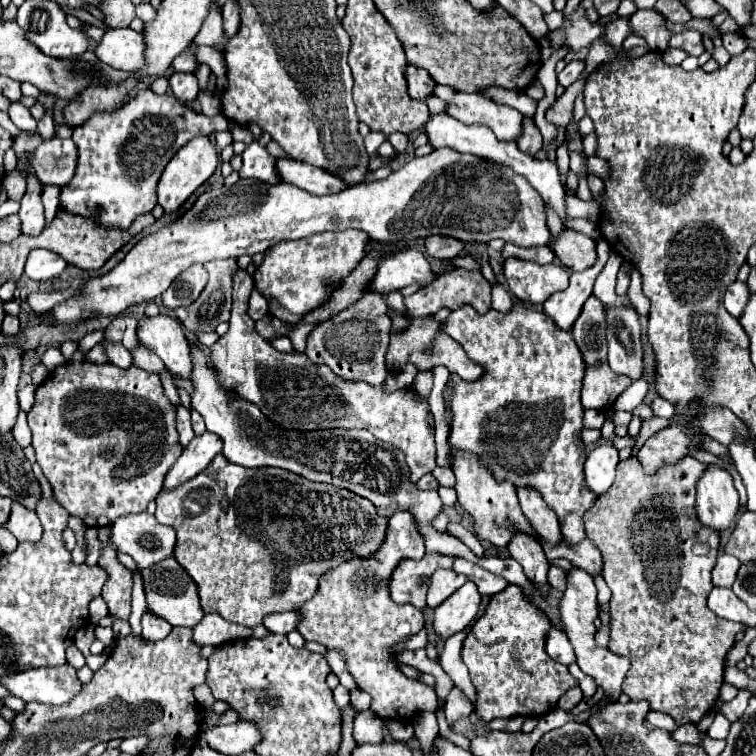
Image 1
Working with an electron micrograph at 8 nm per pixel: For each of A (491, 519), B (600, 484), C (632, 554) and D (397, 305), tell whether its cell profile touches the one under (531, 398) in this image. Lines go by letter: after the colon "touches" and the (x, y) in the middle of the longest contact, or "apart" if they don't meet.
A: touches (484, 468)
B: touches (584, 478)
C: touches (584, 515)
D: touches (466, 354)

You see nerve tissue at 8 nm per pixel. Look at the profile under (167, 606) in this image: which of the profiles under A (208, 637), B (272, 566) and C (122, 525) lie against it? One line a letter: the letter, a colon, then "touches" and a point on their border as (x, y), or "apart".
A: touches (198, 621)
B: touches (194, 582)
C: touches (157, 562)

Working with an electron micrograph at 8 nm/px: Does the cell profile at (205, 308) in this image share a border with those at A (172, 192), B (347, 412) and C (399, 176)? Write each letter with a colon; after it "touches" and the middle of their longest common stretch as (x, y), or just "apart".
A: apart
B: touches (231, 293)
C: touches (220, 259)

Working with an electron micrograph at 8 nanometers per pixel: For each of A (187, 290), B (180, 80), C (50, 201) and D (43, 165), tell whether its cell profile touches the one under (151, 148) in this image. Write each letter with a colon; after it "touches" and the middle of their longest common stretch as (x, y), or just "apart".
A: apart
B: touches (177, 98)
C: touches (58, 197)
D: touches (76, 162)

